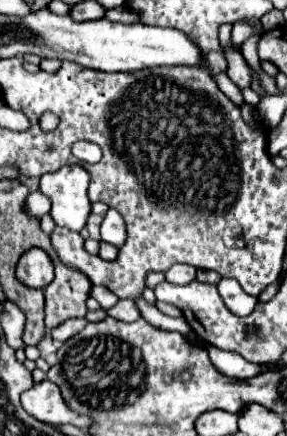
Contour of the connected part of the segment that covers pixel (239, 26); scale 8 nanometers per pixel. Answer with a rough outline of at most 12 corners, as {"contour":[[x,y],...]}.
{"contour":[[236,21],[232,41],[242,45],[252,37],[252,27],[246,21]]}

